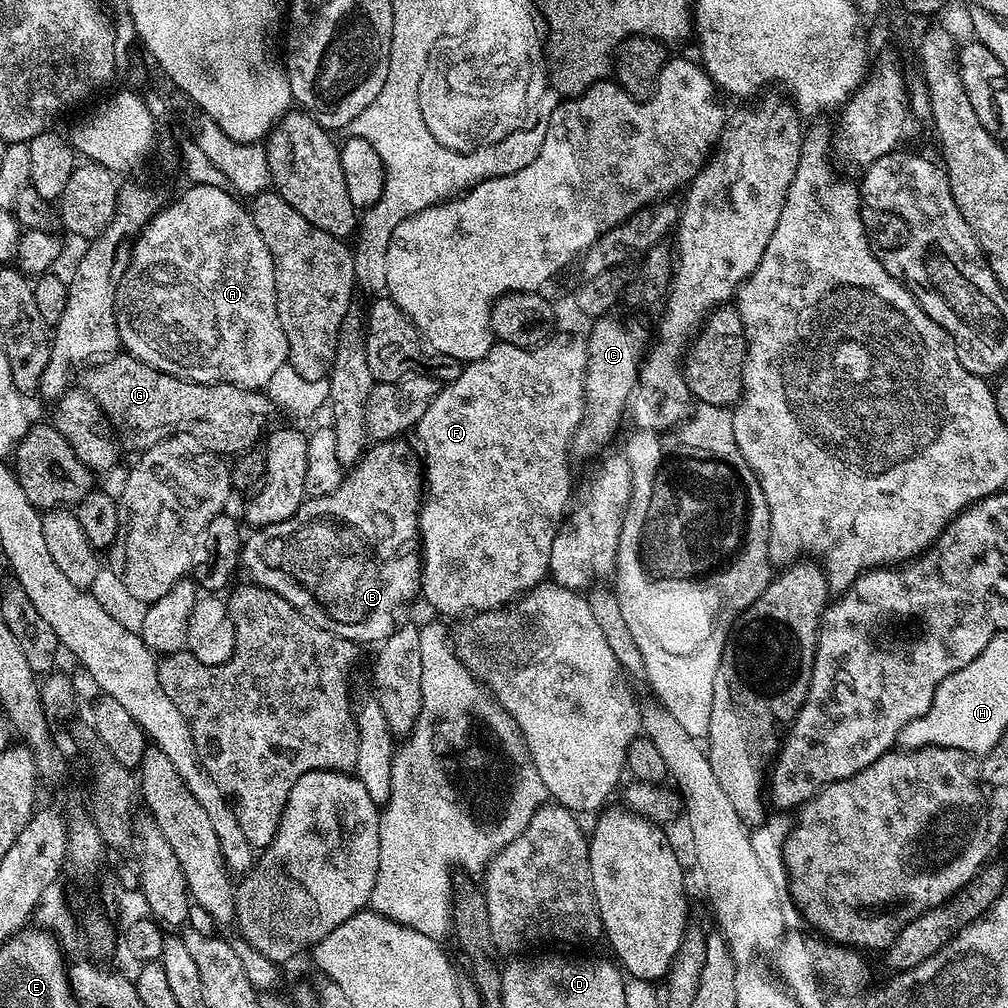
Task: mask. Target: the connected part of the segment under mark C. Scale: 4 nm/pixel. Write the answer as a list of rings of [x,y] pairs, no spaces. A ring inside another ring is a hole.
[[[609,314],[593,319],[592,329],[586,332],[588,342],[588,361],[586,362],[586,382],[584,383],[584,417],[576,427],[572,436],[571,455],[580,460],[588,460],[591,456],[599,457],[604,447],[616,436],[620,423],[625,423],[628,411],[628,400],[636,385],[640,373],[640,361],[650,347],[650,328],[640,320],[619,320],[616,314]]]

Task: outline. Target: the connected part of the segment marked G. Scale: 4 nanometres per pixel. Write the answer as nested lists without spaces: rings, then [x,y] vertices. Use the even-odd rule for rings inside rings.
[[[127,354],[113,355],[92,367],[87,369],[89,372],[84,376],[83,391],[94,398],[103,419],[110,424],[112,420],[113,426],[121,428],[128,436],[168,438],[173,434],[180,434],[176,432],[193,432],[209,452],[239,454],[257,447],[256,439],[265,435],[269,427],[268,419],[274,412],[274,405],[267,391],[242,388],[238,384],[195,384],[193,380],[180,380],[162,370],[154,370],[154,366],[146,366],[146,362]]]

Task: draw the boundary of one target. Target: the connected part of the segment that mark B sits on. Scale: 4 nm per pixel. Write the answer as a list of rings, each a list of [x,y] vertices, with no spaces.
[[[339,485],[334,494],[305,499],[286,522],[249,531],[242,540],[239,567],[248,571],[251,583],[286,598],[314,626],[353,640],[357,646],[376,646],[396,631],[396,611],[415,596],[417,599],[420,592],[420,526],[412,528],[412,518],[386,518],[396,520],[396,524],[386,522],[382,528],[376,526],[374,536],[365,535],[342,516],[342,490]]]

